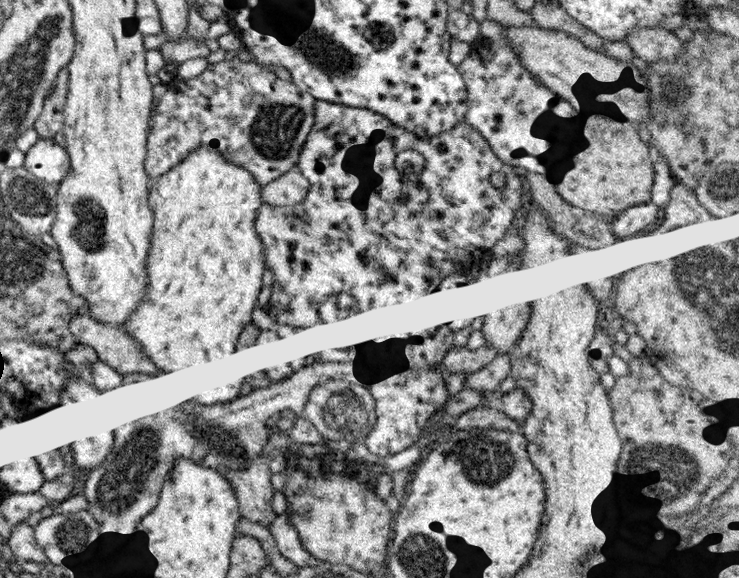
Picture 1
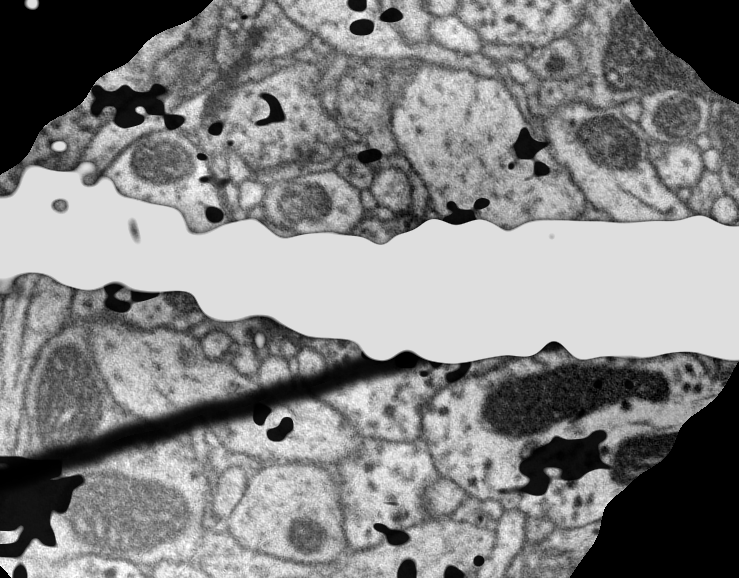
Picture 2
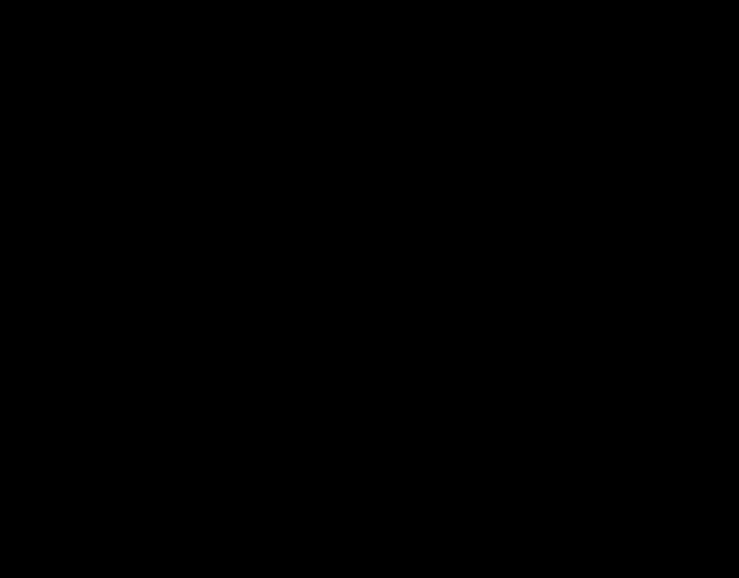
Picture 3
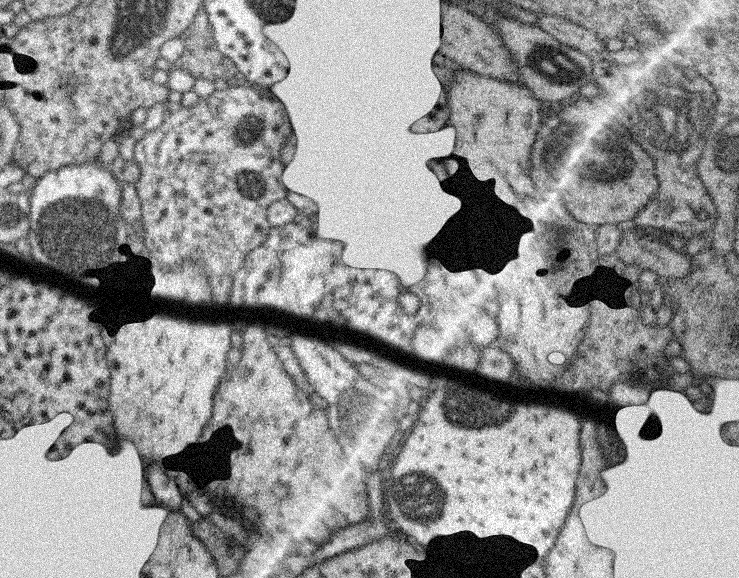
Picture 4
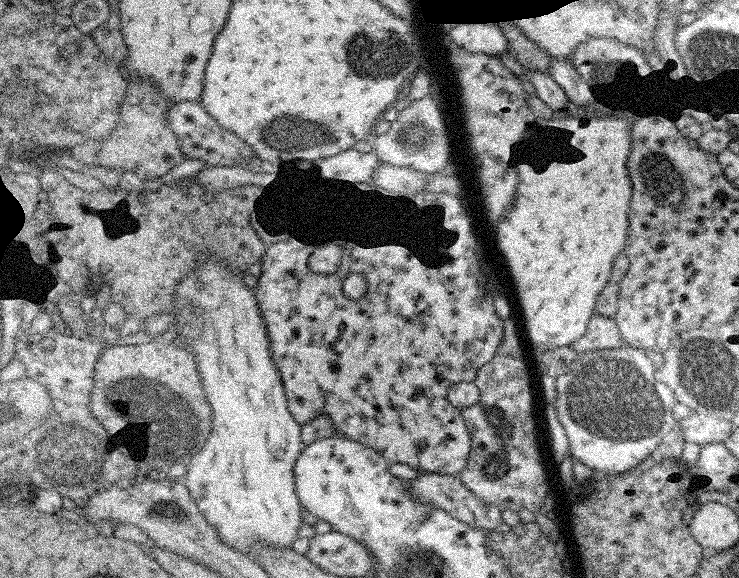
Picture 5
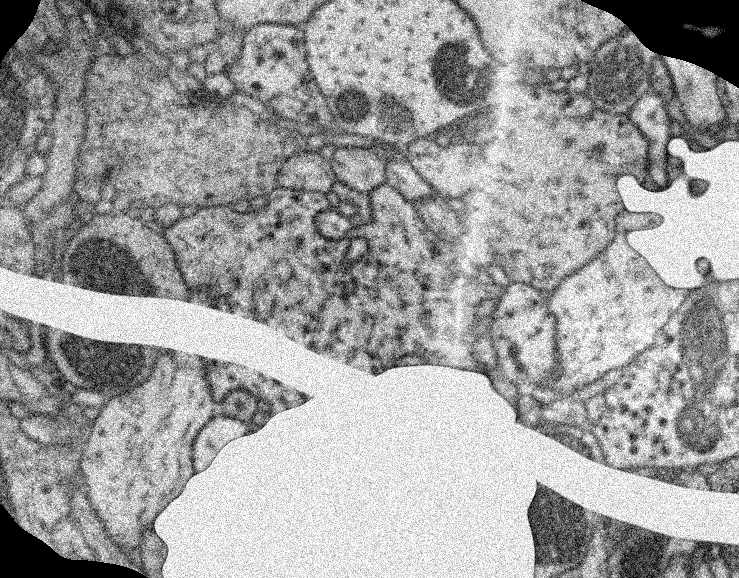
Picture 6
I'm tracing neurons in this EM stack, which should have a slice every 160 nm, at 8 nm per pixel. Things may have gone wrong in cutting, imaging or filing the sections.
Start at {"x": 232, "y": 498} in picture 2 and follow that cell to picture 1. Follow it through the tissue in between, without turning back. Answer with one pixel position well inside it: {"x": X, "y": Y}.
{"x": 635, "y": 218}

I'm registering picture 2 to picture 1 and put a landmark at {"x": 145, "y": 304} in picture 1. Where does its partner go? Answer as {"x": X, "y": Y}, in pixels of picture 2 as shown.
{"x": 503, "y": 122}

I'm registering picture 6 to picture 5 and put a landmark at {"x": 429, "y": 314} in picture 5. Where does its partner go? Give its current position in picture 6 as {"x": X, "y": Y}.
{"x": 396, "y": 324}

